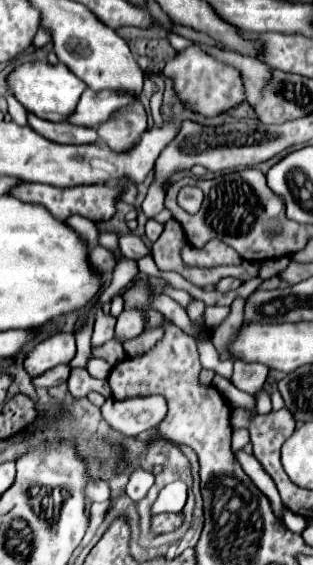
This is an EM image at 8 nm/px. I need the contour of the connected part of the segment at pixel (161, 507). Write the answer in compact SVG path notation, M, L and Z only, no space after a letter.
M174 481L174 483L166 485L160 491L160 495L158 495L158 499L156 499L154 507L152 507L152 513L154 515L156 513L164 513L164 511L180 513L184 503L186 503L186 493L188 493L188 489L186 489L184 481Z

